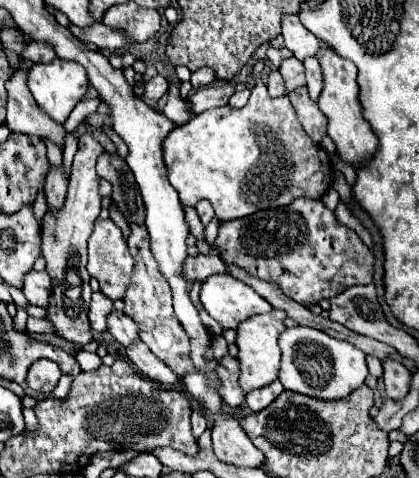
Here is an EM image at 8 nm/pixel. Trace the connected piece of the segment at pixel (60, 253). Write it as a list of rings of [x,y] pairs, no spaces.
[[[89,134],[79,140],[79,150],[73,160],[73,170],[69,178],[69,192],[67,200],[61,210],[47,212],[43,218],[41,228],[41,254],[47,262],[47,274],[53,280],[53,298],[49,300],[47,320],[53,324],[57,336],[65,338],[67,342],[85,346],[93,340],[91,326],[87,320],[87,310],[91,302],[91,286],[89,286],[89,272],[87,272],[87,240],[93,232],[93,222],[101,210],[101,196],[99,196],[99,176],[95,172],[97,156],[103,152],[101,144],[93,140]]]

